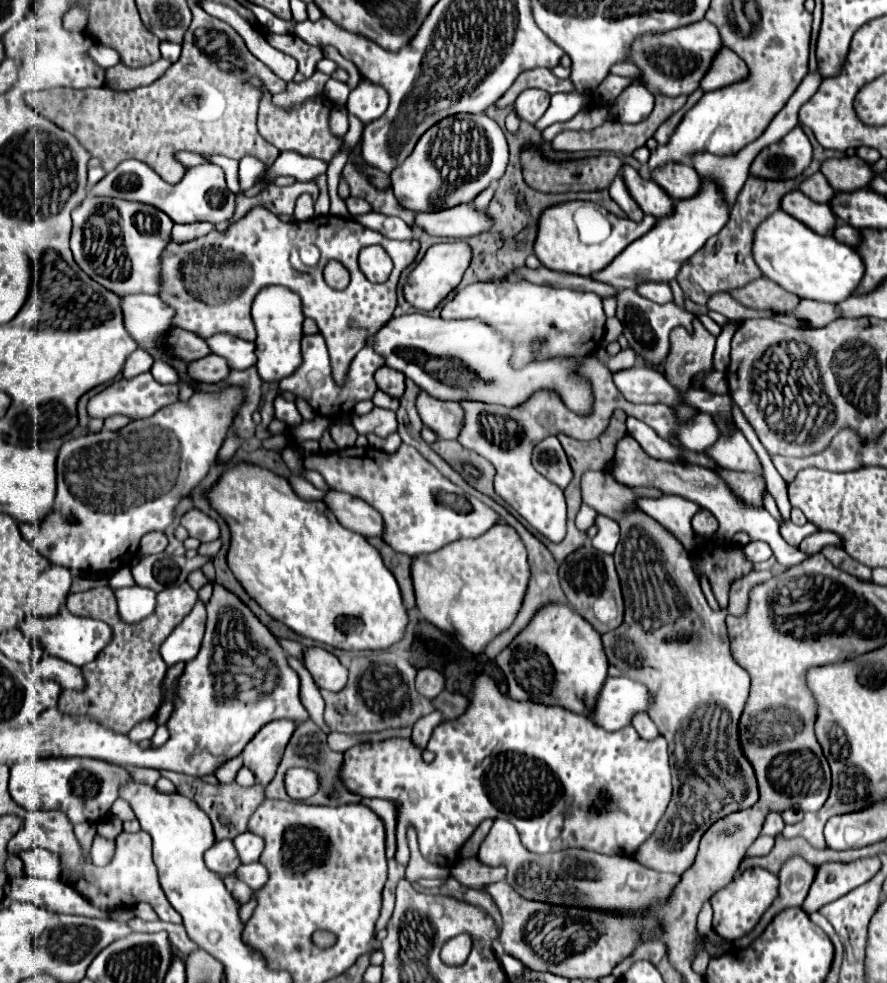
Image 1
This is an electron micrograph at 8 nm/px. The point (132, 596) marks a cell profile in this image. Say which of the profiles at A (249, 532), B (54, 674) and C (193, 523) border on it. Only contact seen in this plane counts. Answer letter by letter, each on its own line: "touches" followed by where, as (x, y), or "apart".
A: apart
B: apart
C: apart

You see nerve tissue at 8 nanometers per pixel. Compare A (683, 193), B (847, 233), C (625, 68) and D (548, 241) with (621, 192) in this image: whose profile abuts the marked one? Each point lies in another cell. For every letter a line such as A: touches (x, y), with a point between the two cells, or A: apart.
A: apart
B: apart
C: apart
D: touches (635, 220)

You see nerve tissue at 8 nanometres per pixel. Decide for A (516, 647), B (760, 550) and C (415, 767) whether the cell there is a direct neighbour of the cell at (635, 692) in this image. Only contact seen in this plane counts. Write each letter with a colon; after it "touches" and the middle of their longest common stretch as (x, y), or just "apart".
A: touches (597, 697)
B: apart
C: touches (607, 729)

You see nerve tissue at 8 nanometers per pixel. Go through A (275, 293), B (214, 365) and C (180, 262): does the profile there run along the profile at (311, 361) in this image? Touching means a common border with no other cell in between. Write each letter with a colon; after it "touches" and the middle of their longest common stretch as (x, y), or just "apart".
A: touches (301, 362)
B: apart
C: touches (330, 361)

